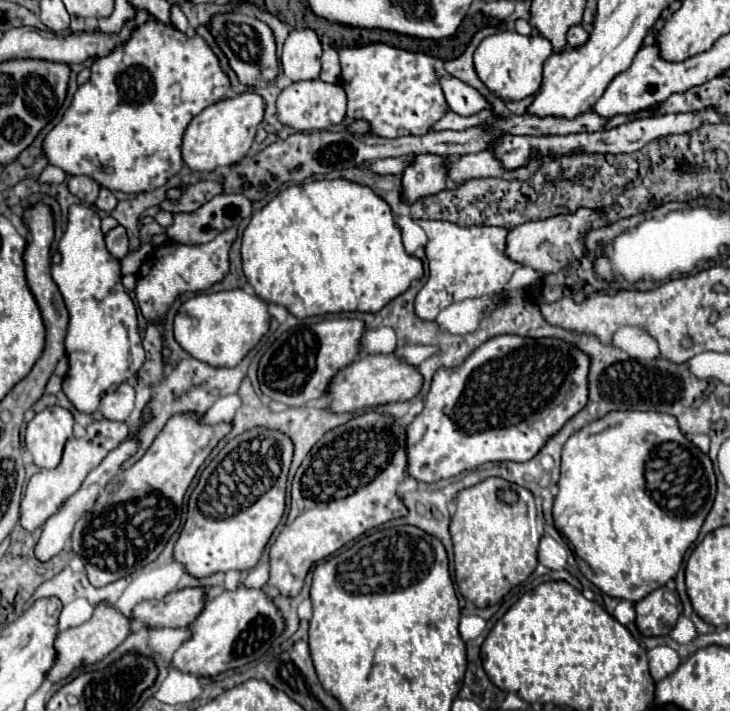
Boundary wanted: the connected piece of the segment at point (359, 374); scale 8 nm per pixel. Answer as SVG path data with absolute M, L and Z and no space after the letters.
M396 353L360 355L352 365L342 369L330 383L330 389L328 389L332 397L330 409L334 409L336 413L346 413L346 411L352 413L362 407L376 407L376 405L386 405L394 401L410 401L420 393L422 383L424 379L418 367L404 363Z

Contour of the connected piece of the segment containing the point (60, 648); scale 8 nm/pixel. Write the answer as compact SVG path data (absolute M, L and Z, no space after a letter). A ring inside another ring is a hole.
M100 601L94 607L94 615L86 623L82 623L78 627L70 627L70 629L66 629L58 635L56 645L54 645L56 651L58 651L58 657L56 657L54 667L48 673L48 679L50 681L60 681L66 675L70 675L76 667L82 667L82 663L90 665L90 663L102 661L110 651L114 651L130 635L130 629L132 629L132 619L128 615L120 613L110 603Z

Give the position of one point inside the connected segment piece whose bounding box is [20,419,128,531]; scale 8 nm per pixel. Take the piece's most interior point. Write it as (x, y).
(47, 490)

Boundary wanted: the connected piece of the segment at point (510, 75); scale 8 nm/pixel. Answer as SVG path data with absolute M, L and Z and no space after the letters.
M502 31L486 37L476 53L474 53L474 67L478 77L486 83L490 91L494 91L502 99L518 101L530 97L540 91L542 87L542 63L552 55L552 43L534 33L534 35L520 35L516 31Z

